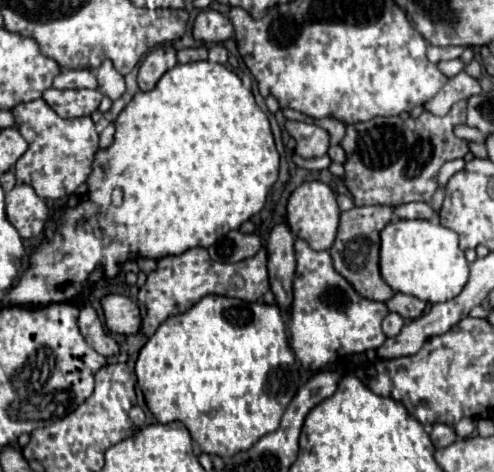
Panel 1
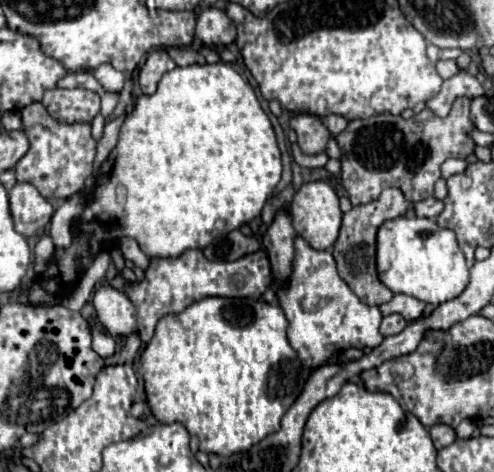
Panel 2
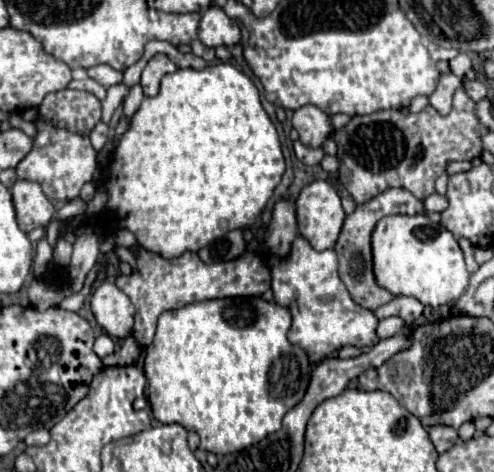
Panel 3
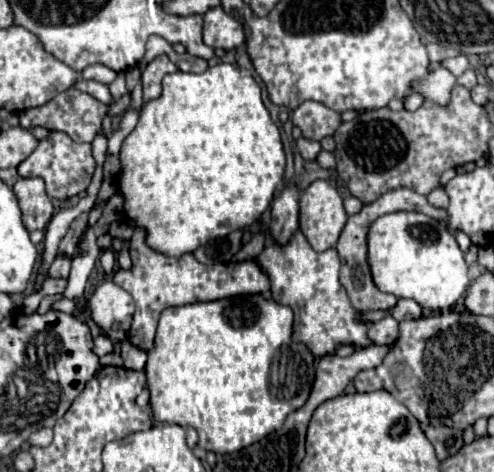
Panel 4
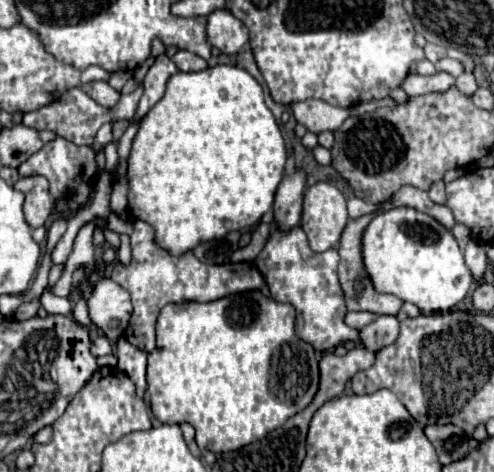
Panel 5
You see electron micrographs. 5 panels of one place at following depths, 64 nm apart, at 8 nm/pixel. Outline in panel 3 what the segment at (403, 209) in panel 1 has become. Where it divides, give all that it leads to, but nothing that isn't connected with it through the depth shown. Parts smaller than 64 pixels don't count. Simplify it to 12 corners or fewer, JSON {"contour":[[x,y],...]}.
{"contour":[[430,194],[424,200],[428,212],[444,212],[448,200],[438,194]]}

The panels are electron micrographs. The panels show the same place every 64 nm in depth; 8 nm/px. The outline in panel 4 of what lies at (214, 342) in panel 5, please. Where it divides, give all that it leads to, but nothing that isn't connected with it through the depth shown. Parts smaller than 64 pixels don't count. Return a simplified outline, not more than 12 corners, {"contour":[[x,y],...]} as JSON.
{"contour":[[260,294],[166,308],[154,418],[216,454],[302,408],[314,356]]}

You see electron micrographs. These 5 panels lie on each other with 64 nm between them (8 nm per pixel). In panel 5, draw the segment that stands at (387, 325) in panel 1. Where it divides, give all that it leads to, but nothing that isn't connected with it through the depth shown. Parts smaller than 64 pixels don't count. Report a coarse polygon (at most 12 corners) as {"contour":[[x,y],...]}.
{"contour":[[378,316],[358,330],[368,352],[398,338],[398,318]]}

